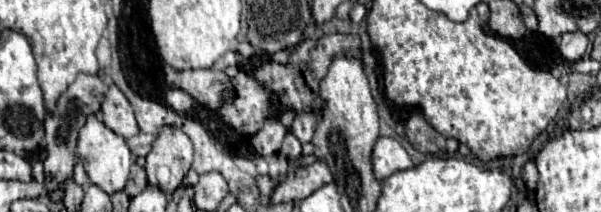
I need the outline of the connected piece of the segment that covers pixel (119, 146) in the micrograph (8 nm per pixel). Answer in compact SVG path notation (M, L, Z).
M94 114L86 118L86 124L78 132L78 156L84 162L88 178L98 184L106 194L114 194L126 186L130 168L132 168L132 152L126 144L126 140L118 134L114 134L110 128L104 126Z

